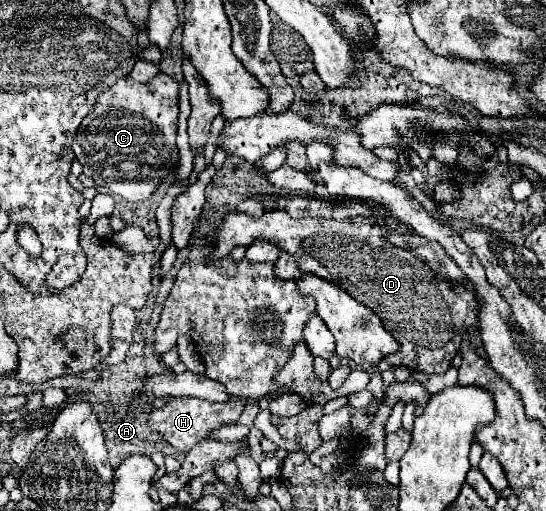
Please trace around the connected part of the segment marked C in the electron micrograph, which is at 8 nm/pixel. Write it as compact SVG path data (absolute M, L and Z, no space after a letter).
M158 73L148 83L124 77L100 93L94 111L84 117L72 147L84 167L84 175L94 179L98 193L118 195L124 201L138 203L150 199L164 181L172 181L170 173L178 173L176 119L178 81L166 73Z

